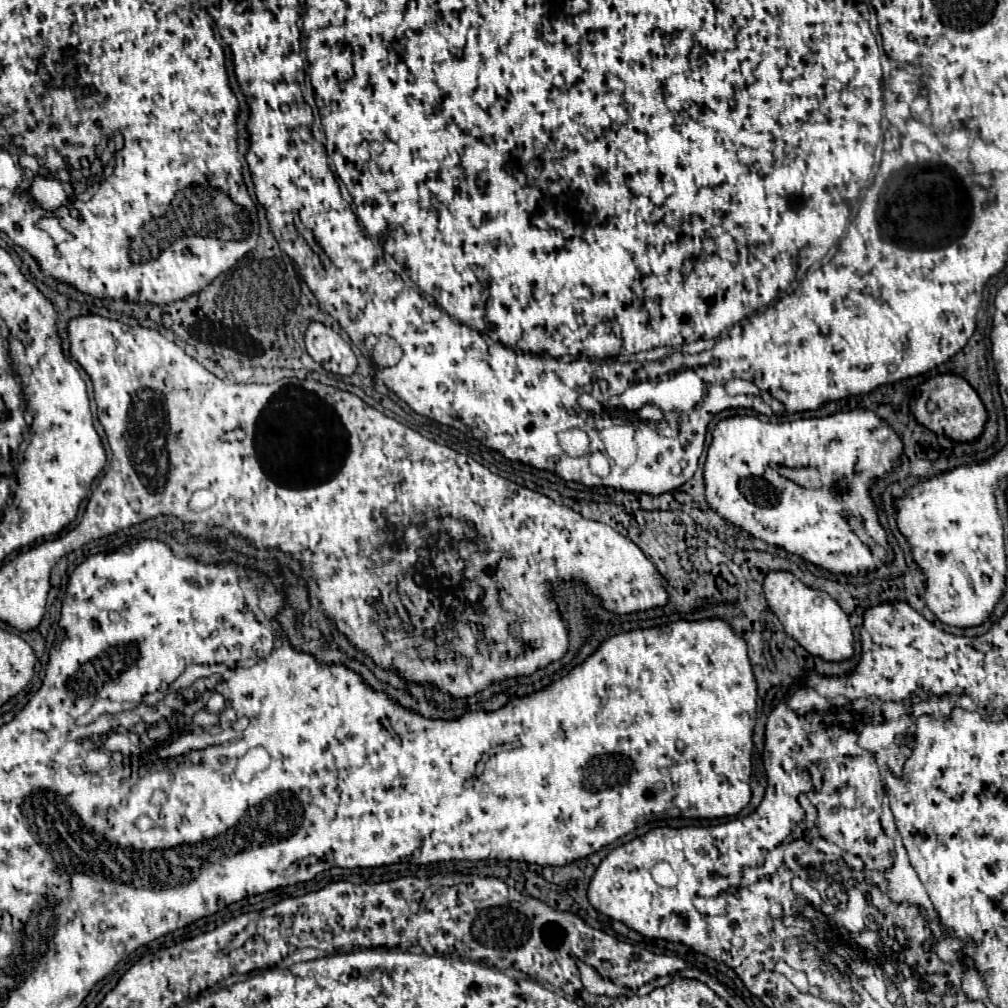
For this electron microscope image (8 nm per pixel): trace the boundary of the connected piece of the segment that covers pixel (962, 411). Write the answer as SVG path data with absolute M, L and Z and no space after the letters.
M940 374L928 378L920 384L910 400L910 410L914 418L924 424L934 434L946 436L956 442L972 442L976 440L986 424L986 408L974 388L956 374Z

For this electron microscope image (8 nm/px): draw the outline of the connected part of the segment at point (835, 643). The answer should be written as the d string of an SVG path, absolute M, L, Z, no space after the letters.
M772 570L764 578L764 594L766 594L770 610L778 616L784 630L798 644L802 644L810 654L822 656L824 660L832 660L832 662L840 662L840 660L846 660L852 656L854 636L850 630L848 616L828 592L816 590L816 588L804 584L792 572Z

